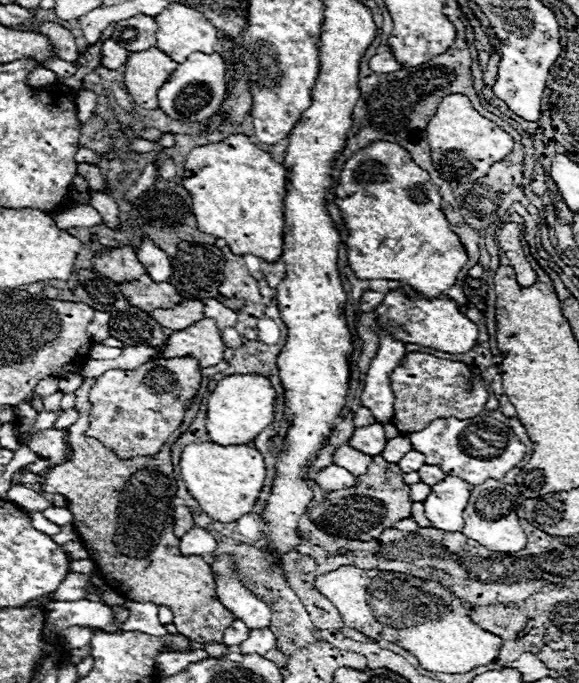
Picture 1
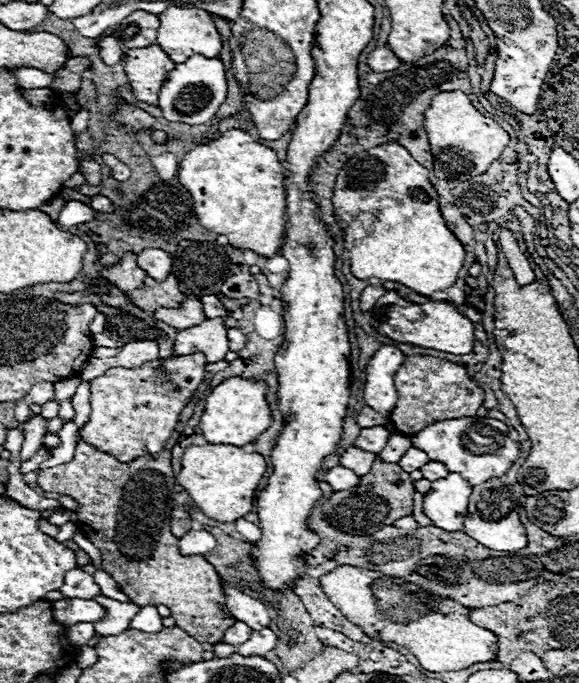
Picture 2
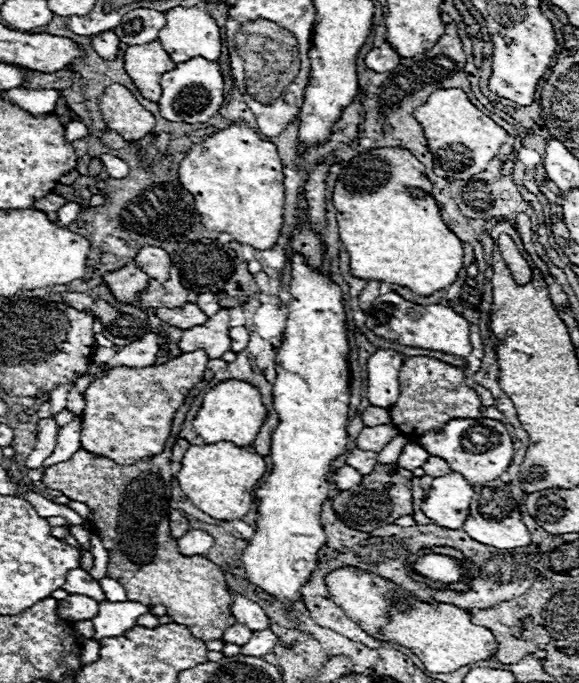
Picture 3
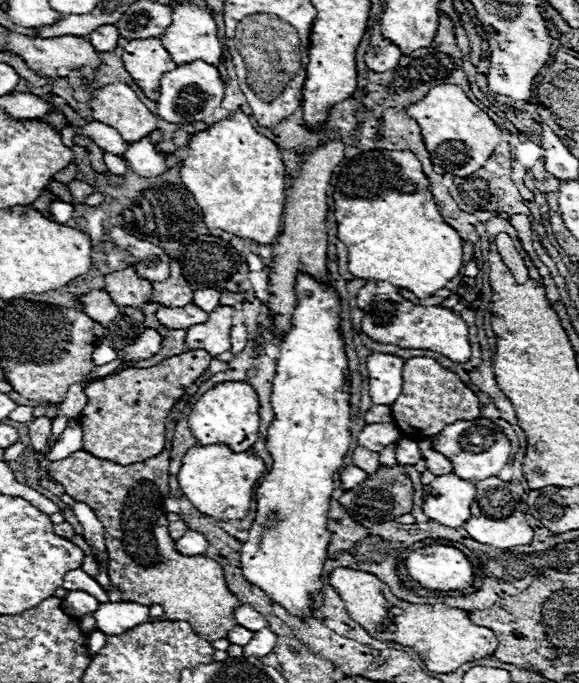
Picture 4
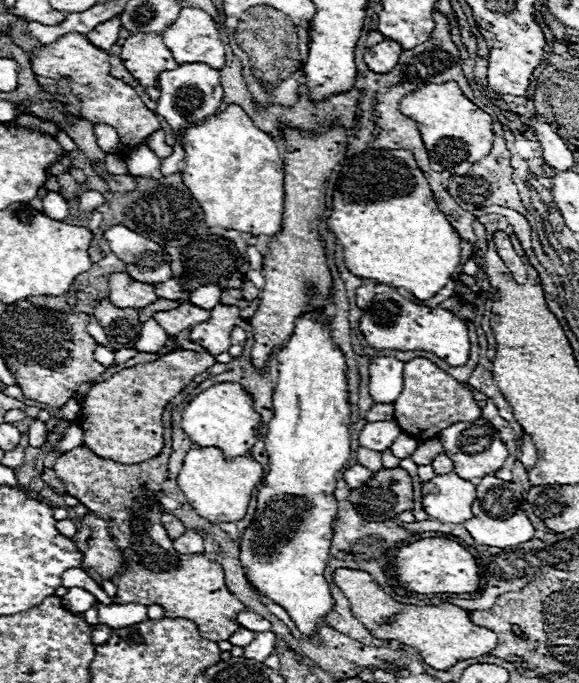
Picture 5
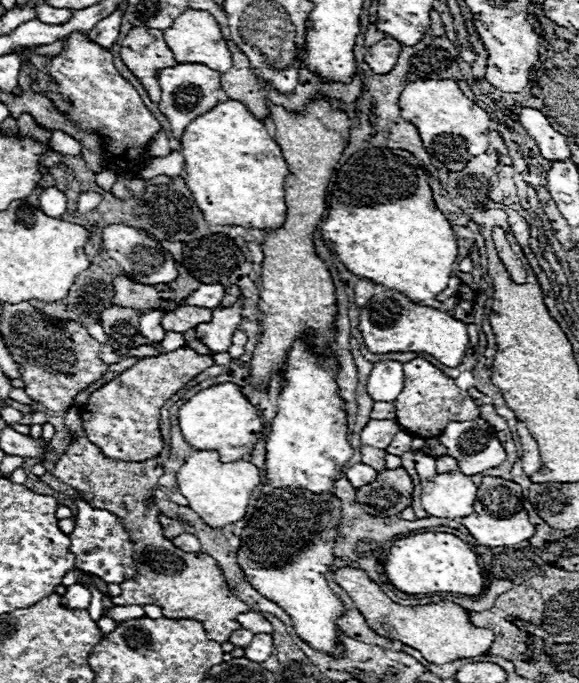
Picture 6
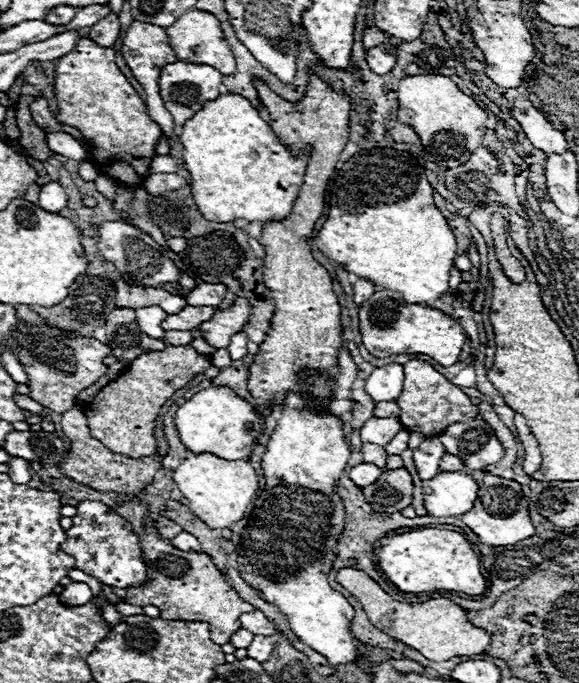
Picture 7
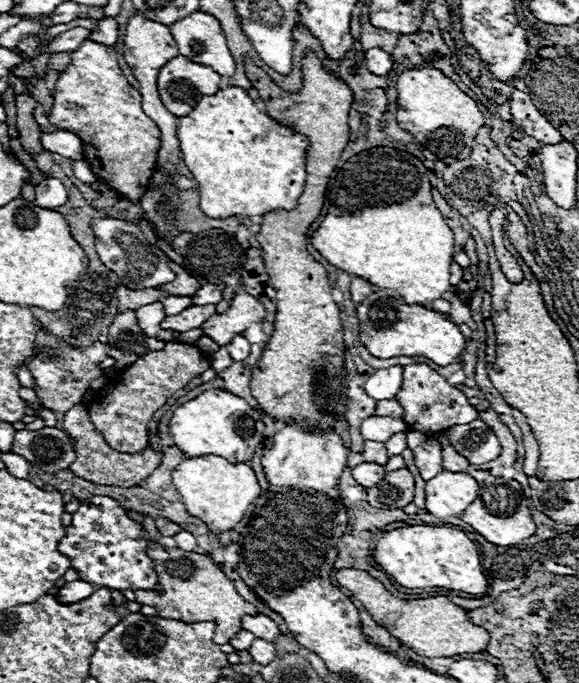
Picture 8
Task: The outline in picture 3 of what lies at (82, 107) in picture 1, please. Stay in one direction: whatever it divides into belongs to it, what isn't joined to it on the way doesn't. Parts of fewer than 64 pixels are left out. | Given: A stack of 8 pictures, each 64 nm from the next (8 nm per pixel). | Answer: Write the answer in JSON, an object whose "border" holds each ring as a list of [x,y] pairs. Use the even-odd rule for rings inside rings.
{"border":[[[72,120],[70,124],[66,124],[68,142],[74,142],[74,140],[84,138],[84,136],[88,136],[88,128],[86,128],[86,124],[82,120]]]}

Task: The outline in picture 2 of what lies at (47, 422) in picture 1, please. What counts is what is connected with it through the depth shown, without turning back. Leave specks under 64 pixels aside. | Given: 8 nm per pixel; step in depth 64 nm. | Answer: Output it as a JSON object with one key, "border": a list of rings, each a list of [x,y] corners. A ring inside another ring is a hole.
{"border":[[[40,414],[30,418],[28,422],[24,422],[24,444],[20,448],[20,462],[26,462],[40,448],[42,438],[46,434],[46,422],[48,422],[48,418],[44,418]]]}

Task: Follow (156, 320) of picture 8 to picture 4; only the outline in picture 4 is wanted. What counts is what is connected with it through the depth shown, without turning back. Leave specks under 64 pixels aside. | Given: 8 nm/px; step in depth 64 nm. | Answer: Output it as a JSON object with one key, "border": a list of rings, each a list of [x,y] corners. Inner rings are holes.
{"border":[[[146,328],[146,332],[134,342],[134,346],[126,346],[120,350],[120,356],[122,356],[122,362],[138,362],[138,360],[146,360],[146,358],[152,358],[162,346],[162,336],[152,330],[152,328]]]}

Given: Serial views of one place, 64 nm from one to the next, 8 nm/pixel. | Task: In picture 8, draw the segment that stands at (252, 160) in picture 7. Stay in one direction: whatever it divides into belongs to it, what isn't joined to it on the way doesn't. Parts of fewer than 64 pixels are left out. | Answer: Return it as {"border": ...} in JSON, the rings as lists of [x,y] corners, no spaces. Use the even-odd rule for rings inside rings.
{"border":[[[230,86],[226,90],[218,90],[214,96],[200,98],[192,114],[178,118],[178,138],[182,158],[198,184],[200,210],[208,218],[250,218],[264,216],[272,210],[292,210],[296,206],[306,180],[306,152],[310,142],[260,112],[256,102],[242,88]]]}

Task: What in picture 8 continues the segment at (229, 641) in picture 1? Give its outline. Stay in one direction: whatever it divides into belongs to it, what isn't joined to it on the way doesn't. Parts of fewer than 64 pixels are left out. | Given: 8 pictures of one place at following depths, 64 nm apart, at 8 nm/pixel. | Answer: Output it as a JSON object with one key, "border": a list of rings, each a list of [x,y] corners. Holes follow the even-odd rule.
{"border":[[[240,630],[238,634],[234,634],[230,638],[230,644],[236,648],[236,650],[248,650],[248,646],[252,646],[252,642],[256,640],[256,636],[248,630]]]}

